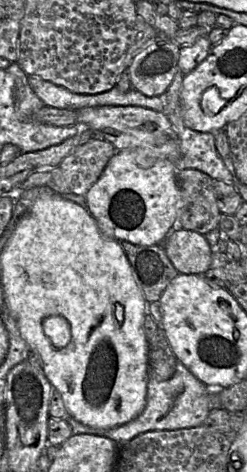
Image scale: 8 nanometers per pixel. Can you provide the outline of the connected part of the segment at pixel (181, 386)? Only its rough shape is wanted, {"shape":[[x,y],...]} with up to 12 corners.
{"shape":[[177,361],[174,375],[151,373],[146,406],[111,429],[65,419],[73,434],[122,445],[147,431],[202,425],[217,408],[212,389]]}

